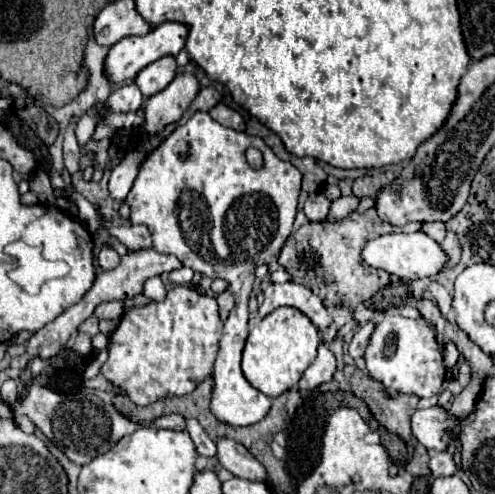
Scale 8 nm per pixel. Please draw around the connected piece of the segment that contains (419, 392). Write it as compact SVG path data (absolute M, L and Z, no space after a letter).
M386 312L368 340L364 360L370 378L384 384L386 396L416 394L420 398L430 398L442 392L442 382L446 376L442 346L438 342L434 324L422 316L416 320L408 320L400 314Z

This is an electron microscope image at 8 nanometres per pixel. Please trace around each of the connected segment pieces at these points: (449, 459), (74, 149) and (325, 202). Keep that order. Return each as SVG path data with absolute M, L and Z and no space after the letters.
M438 452L432 456L430 460L430 470L432 476L454 476L456 474L456 464L454 464L454 456L450 452Z
M72 118L70 126L66 130L66 136L64 136L64 166L68 168L68 172L76 172L78 170L78 160L82 156L80 146L76 142L76 136L74 136L76 122L78 122L78 118Z
M314 192L306 198L306 204L304 204L304 214L308 216L308 220L312 222L322 222L326 218L330 210L330 200L322 194L322 192Z

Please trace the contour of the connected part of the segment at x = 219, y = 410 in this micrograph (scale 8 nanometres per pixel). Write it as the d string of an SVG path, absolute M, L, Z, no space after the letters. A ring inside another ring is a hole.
M196 112L142 162L138 178L134 180L134 186L126 198L126 204L130 206L130 222L148 226L154 250L162 254L174 254L184 266L192 268L194 272L200 272L208 278L224 278L230 284L236 306L230 312L220 338L220 350L212 374L214 390L210 400L210 410L216 420L230 426L256 424L268 414L272 406L272 400L260 390L252 388L252 384L244 378L240 370L240 356L248 338L248 296L256 280L254 270L258 264L268 264L270 260L274 260L284 246L288 234L292 232L300 196L300 182L302 174L290 162L282 162L280 158L276 158L274 152L262 142L262 138L220 126L216 120L210 118L208 112ZM250 146L256 146L264 156L264 166L258 170L254 170L246 162L244 152Z

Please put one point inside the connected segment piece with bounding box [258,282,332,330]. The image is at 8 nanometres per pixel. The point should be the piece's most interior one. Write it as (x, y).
(289, 294)

